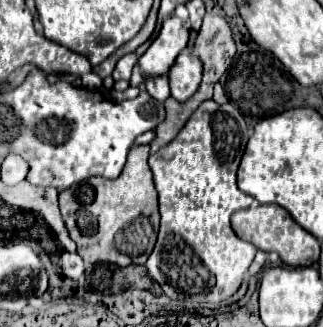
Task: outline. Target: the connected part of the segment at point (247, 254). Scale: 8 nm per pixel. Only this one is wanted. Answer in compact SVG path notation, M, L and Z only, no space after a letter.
M206 100L190 116L178 136L150 156L150 168L160 198L160 242L180 236L210 270L216 284L206 294L206 302L222 302L236 294L246 270L250 268L256 248L240 240L230 228L232 212L248 208L254 198L236 186L236 170L248 142L248 128L242 112L234 104L216 104Z

